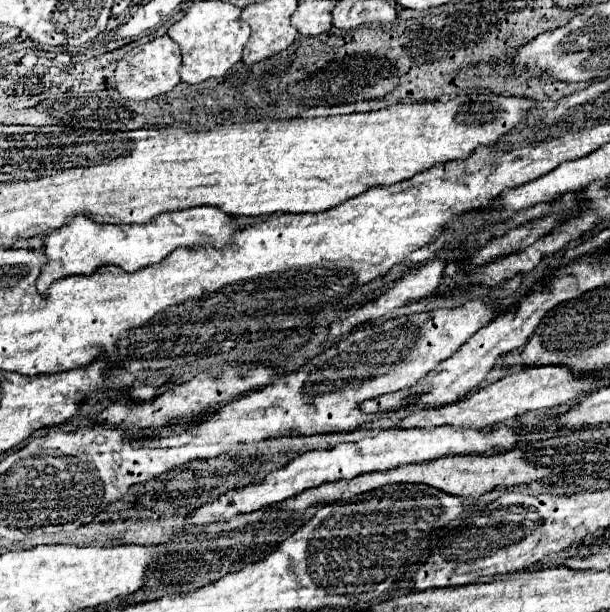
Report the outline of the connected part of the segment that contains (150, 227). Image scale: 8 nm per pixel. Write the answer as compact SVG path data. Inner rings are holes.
M197 206L197 208L179 210L179 212L165 212L165 214L155 216L147 224L97 224L91 218L85 218L83 214L79 214L77 218L73 218L73 222L69 222L69 226L63 226L61 230L53 230L53 234L47 234L47 238L45 238L47 264L37 280L37 290L45 292L49 288L49 284L57 278L71 276L71 274L91 274L93 270L97 270L99 266L105 266L105 264L117 264L127 272L135 272L143 266L151 266L151 264L161 262L175 248L181 248L181 246L195 248L195 246L203 246L205 242L211 242L215 248L223 248L223 246L233 244L233 236L239 230L241 228L239 228L237 218L225 214L217 206Z

